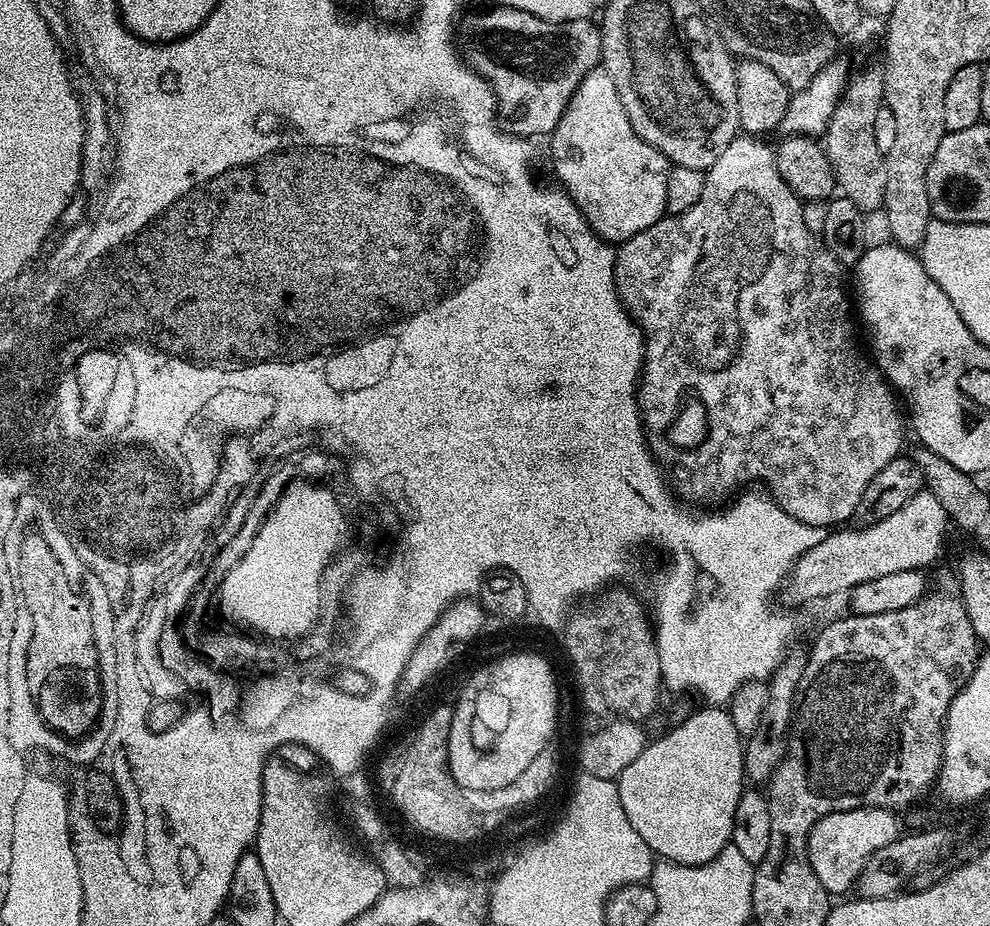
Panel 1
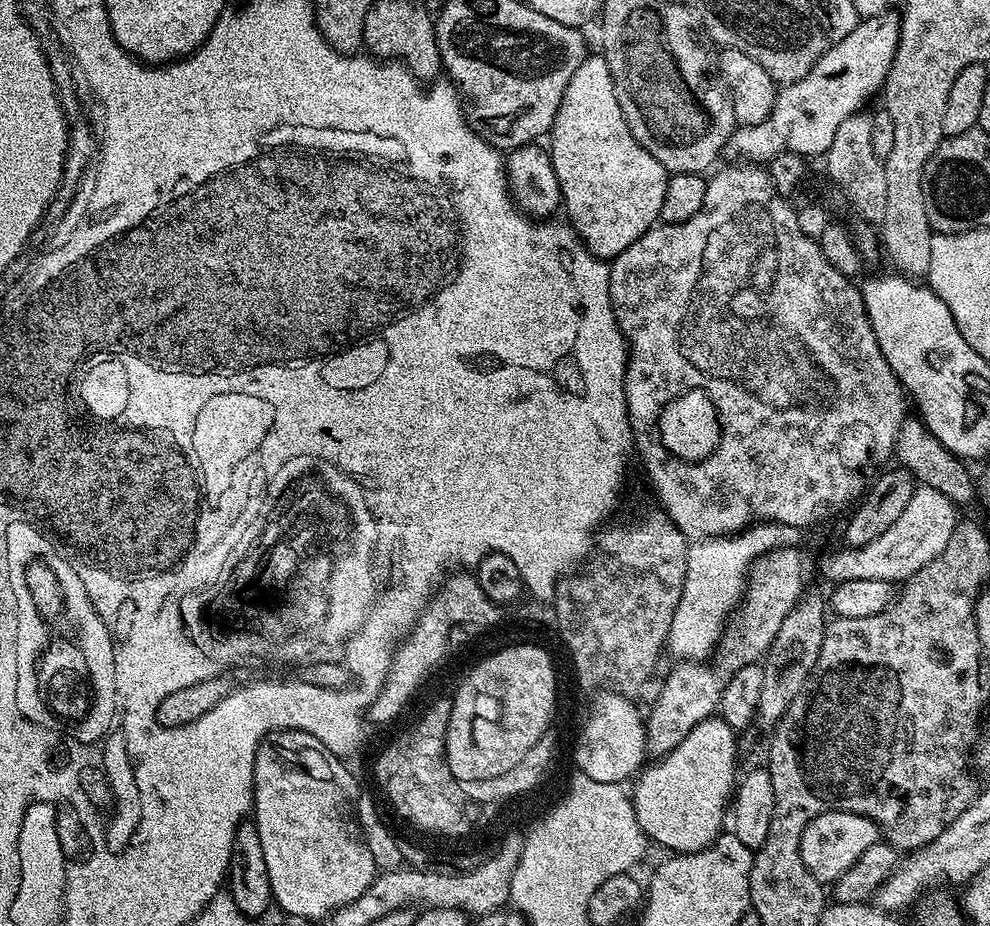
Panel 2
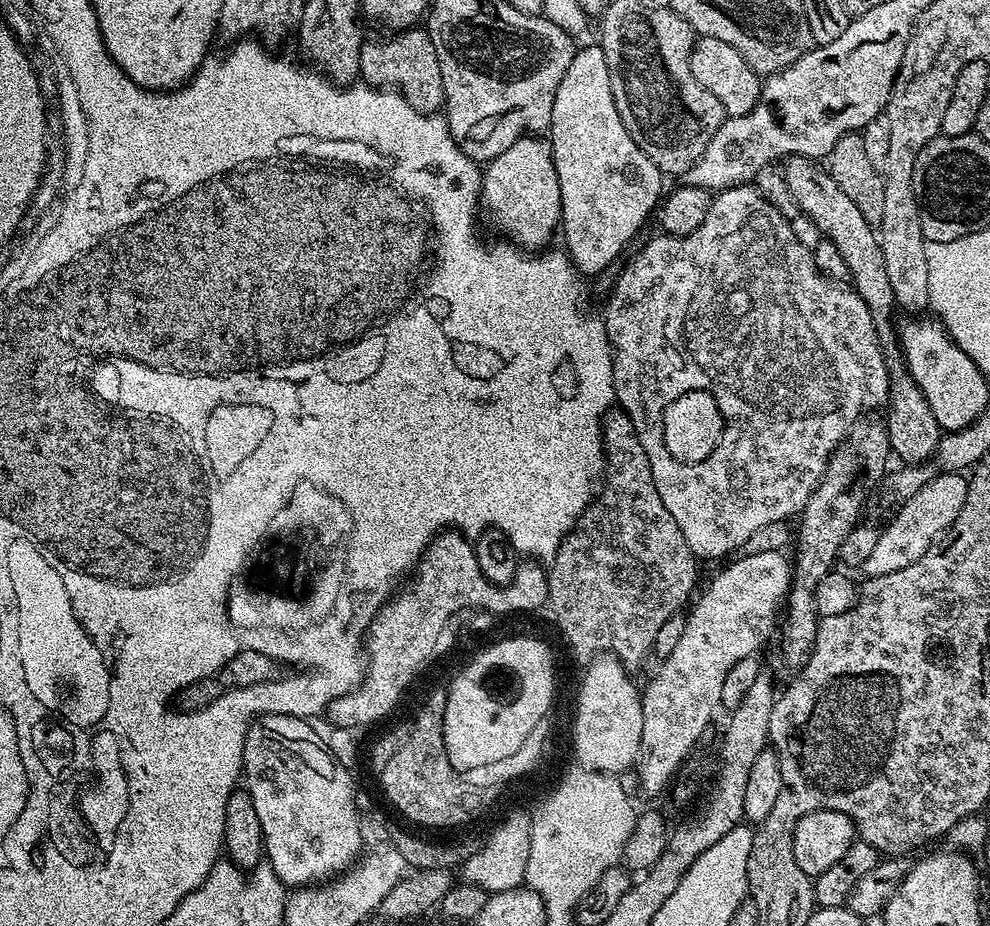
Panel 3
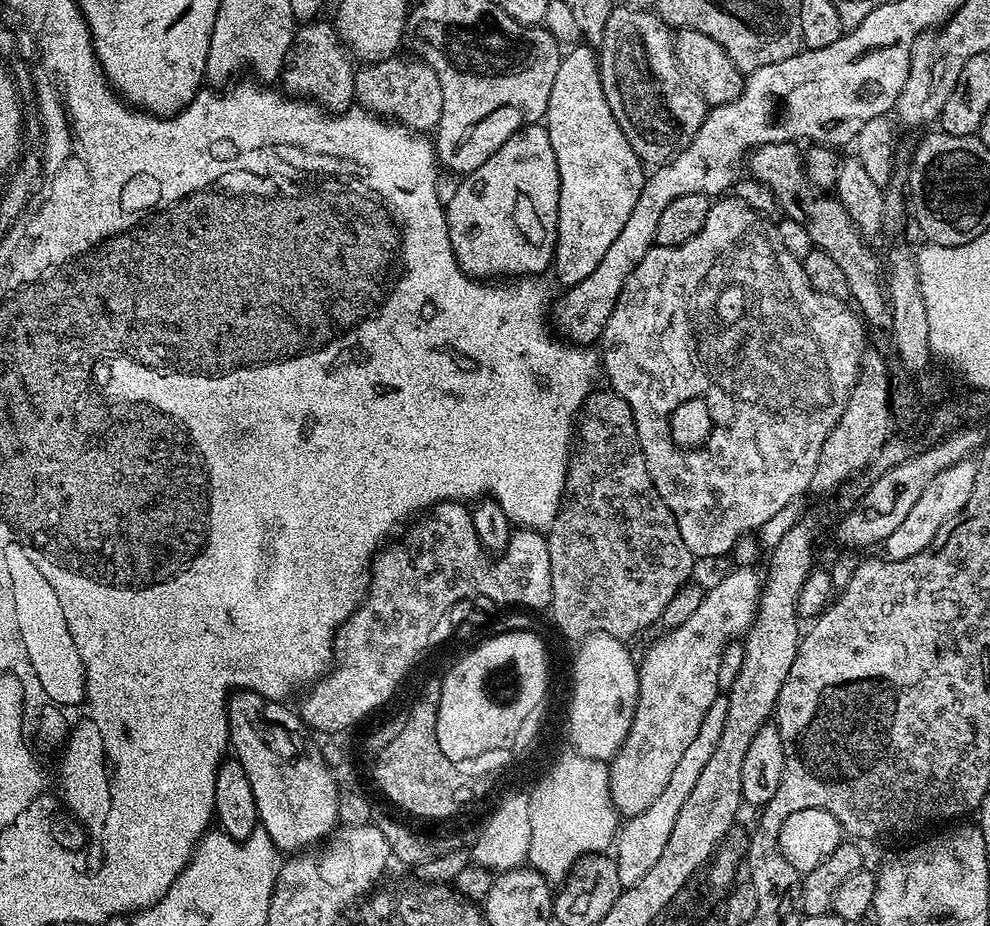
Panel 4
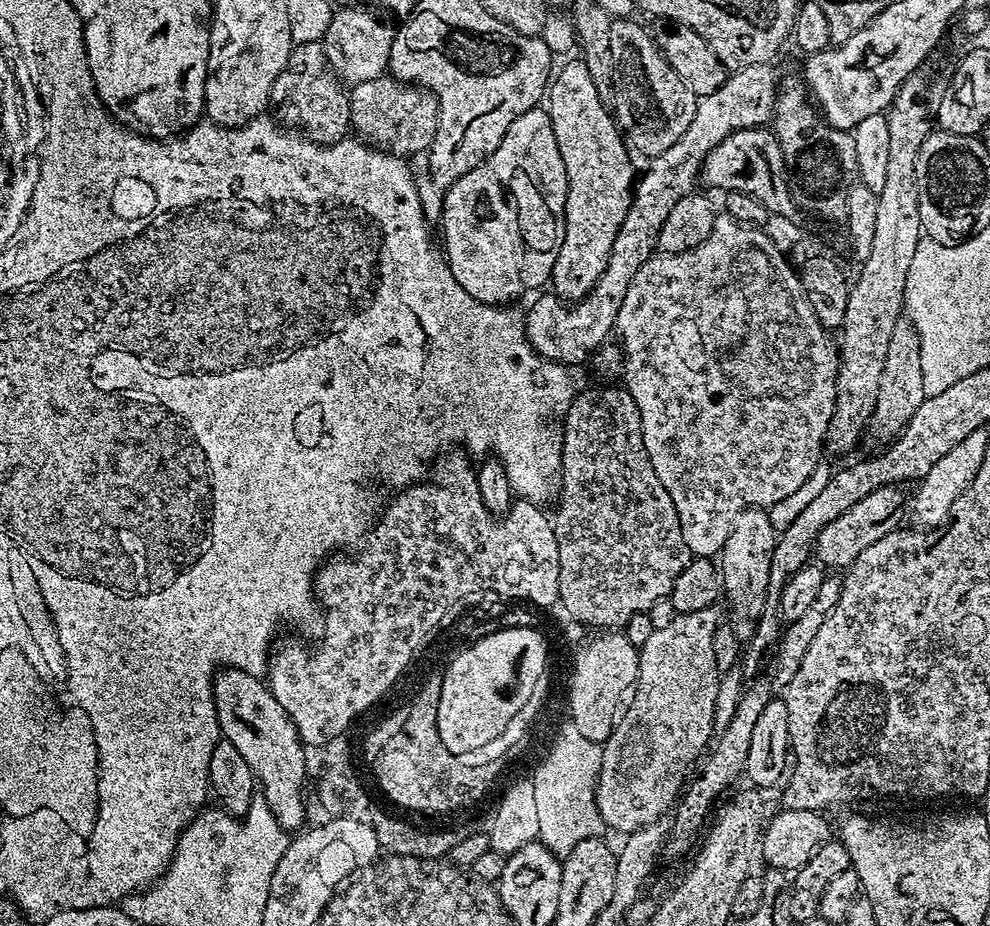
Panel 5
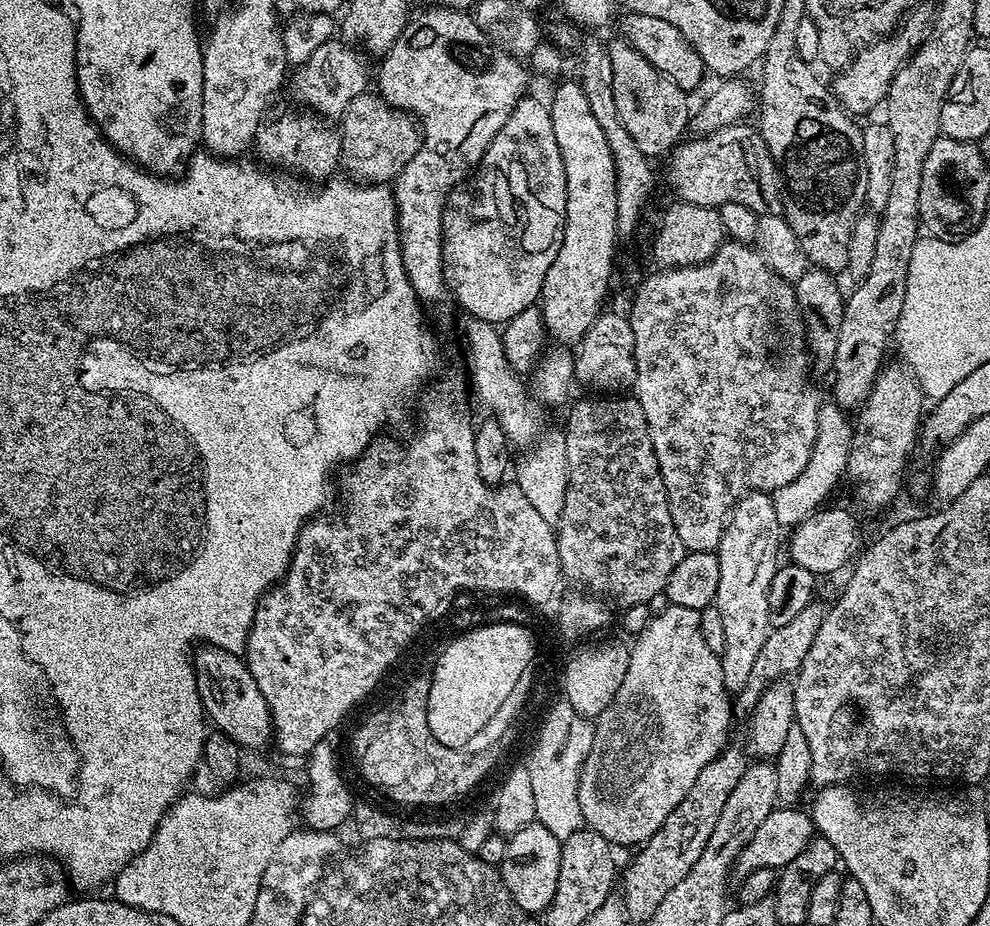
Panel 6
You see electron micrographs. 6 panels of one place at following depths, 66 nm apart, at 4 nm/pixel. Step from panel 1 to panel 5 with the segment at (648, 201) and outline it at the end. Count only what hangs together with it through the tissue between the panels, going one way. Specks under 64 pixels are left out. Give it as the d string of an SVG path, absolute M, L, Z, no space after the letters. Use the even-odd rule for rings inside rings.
M575 59L562 65L560 73L558 68L546 89L546 111L554 126L558 154L562 154L568 179L564 237L550 281L551 291L564 302L581 300L598 282L602 270L606 270L610 246L614 246L618 226L626 218L634 191L629 145L622 139L605 99L594 86L590 70L586 70L583 59Z

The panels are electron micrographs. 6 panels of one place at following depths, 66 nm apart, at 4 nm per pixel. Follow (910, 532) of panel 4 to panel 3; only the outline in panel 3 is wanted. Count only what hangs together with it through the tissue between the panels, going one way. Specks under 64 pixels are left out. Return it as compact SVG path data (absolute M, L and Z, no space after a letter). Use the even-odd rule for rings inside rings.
M941 472L934 477L914 498L901 504L896 516L879 533L874 554L862 567L865 577L894 574L894 570L906 570L910 562L918 562L926 550L948 531L948 527L958 518L968 493L968 476L958 472Z

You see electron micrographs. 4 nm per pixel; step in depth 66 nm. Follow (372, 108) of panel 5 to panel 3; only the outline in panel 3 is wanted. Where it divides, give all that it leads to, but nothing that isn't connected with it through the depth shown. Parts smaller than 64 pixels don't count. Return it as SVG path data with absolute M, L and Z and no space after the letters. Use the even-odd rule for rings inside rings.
M413 26L388 34L385 40L365 39L360 47L360 76L363 83L378 88L398 90L400 95L414 106L416 112L435 113L445 103L442 66L438 66L438 54L434 42L430 42L423 27Z

